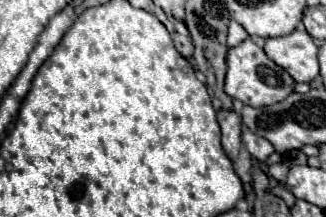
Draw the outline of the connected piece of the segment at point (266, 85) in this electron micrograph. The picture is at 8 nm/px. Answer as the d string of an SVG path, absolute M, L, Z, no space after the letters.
M245 39L237 47L229 49L225 93L231 99L237 99L243 105L251 105L251 107L273 105L273 103L283 101L289 93L293 93L293 85L295 85L295 81L291 79L291 75L285 69L281 69L277 63L273 63L265 55L265 51L259 45L255 45L251 39Z

